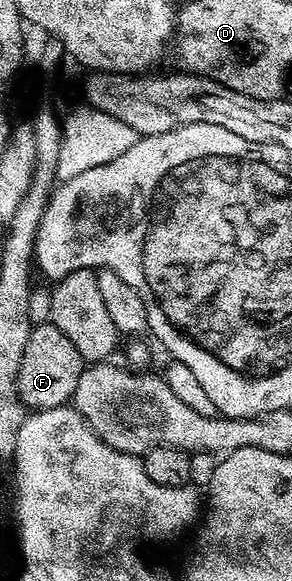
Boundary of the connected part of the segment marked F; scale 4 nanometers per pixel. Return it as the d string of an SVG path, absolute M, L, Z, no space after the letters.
M44 321L41 326L33 326L25 355L18 369L17 396L29 411L49 410L69 405L78 388L78 380L85 368L85 360L70 344L70 339L51 321Z

